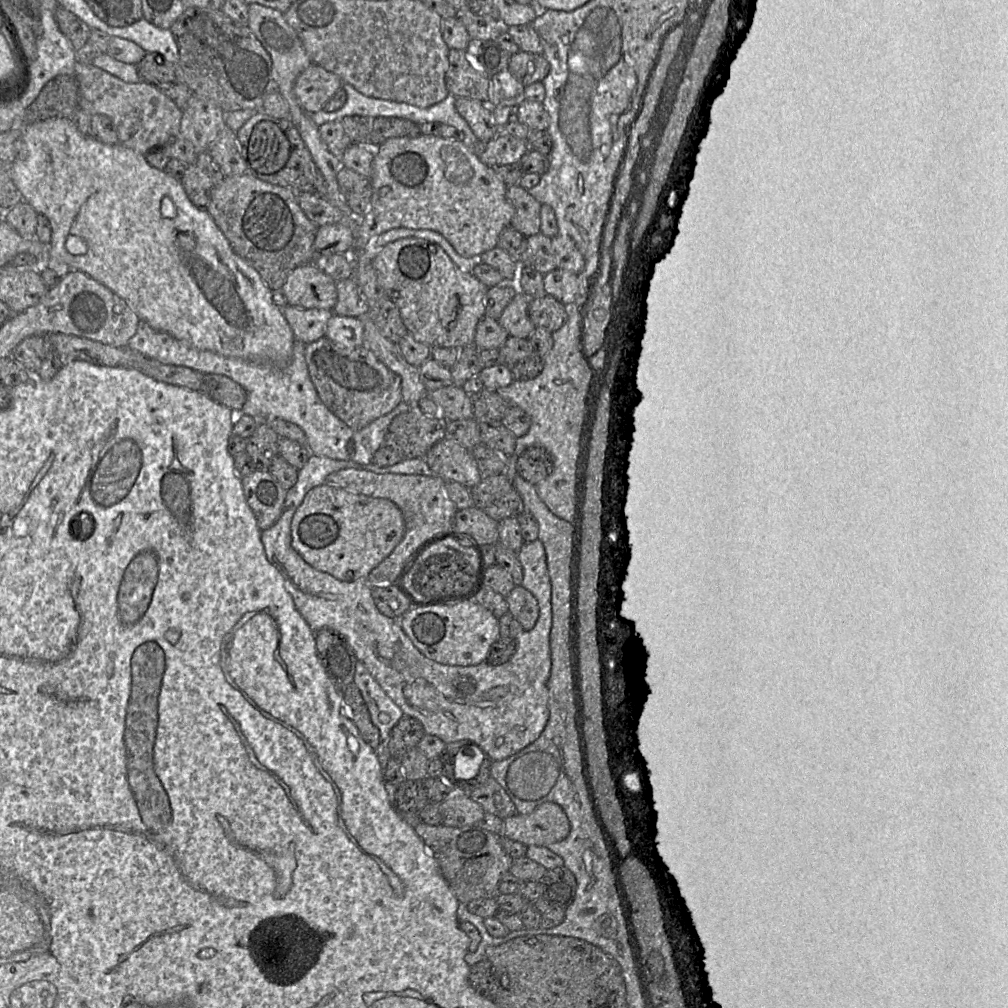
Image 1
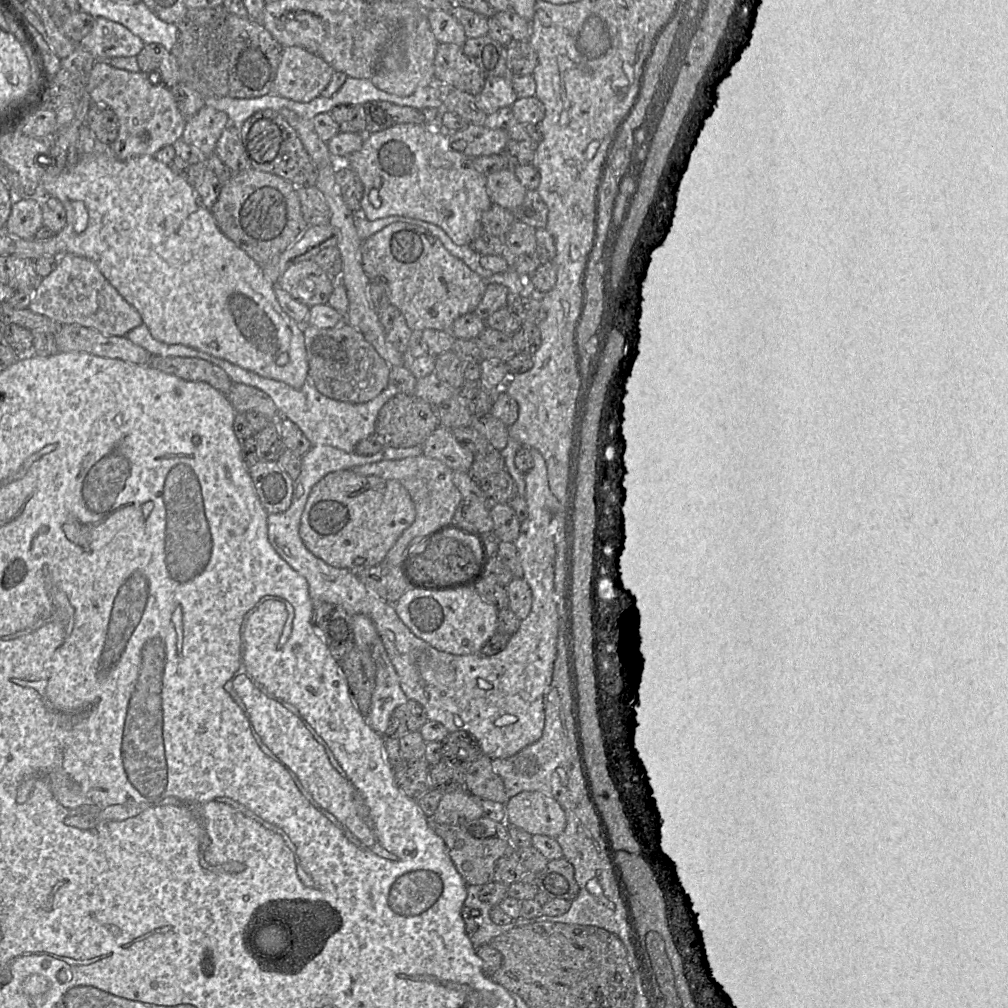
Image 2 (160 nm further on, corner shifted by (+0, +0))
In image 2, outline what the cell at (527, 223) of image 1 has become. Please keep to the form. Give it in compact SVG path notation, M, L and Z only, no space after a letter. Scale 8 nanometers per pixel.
M512 168L488 174L487 190L493 204L509 211L517 210L527 191L525 186L517 179Z

